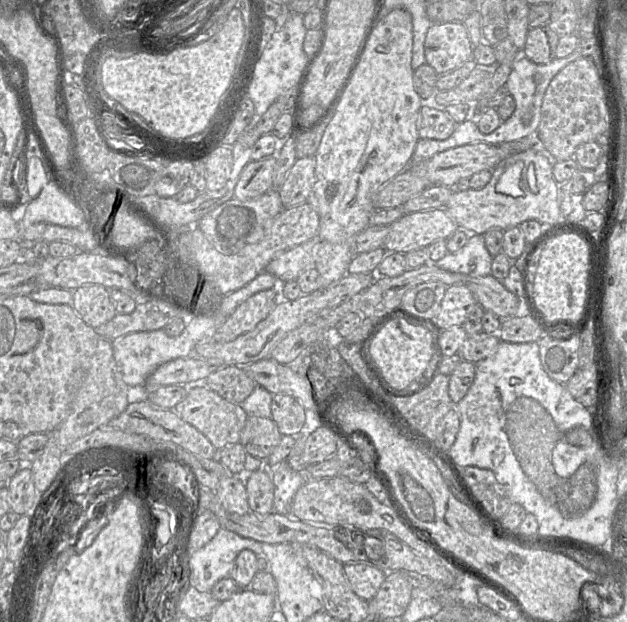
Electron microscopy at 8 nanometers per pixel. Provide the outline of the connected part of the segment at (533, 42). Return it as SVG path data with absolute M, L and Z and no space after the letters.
M547 24L529 28L521 54L535 64L547 64L555 57L559 36Z

